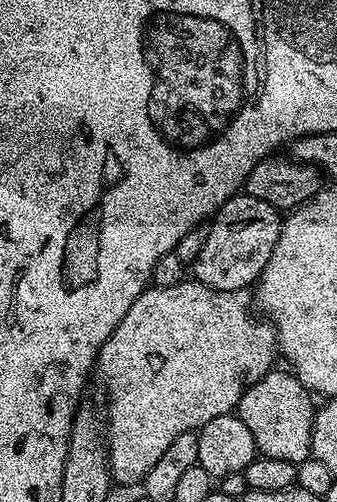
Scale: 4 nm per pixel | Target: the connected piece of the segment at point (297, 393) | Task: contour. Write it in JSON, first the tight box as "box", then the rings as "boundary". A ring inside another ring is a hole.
{"box":[236,367,316,466],"boundary":[[[275,367],[252,383],[240,399],[236,416],[242,420],[244,427],[248,427],[261,456],[288,459],[288,463],[298,466],[312,456],[310,448],[316,404],[310,390],[304,388],[300,379],[293,372],[283,369]]]}

